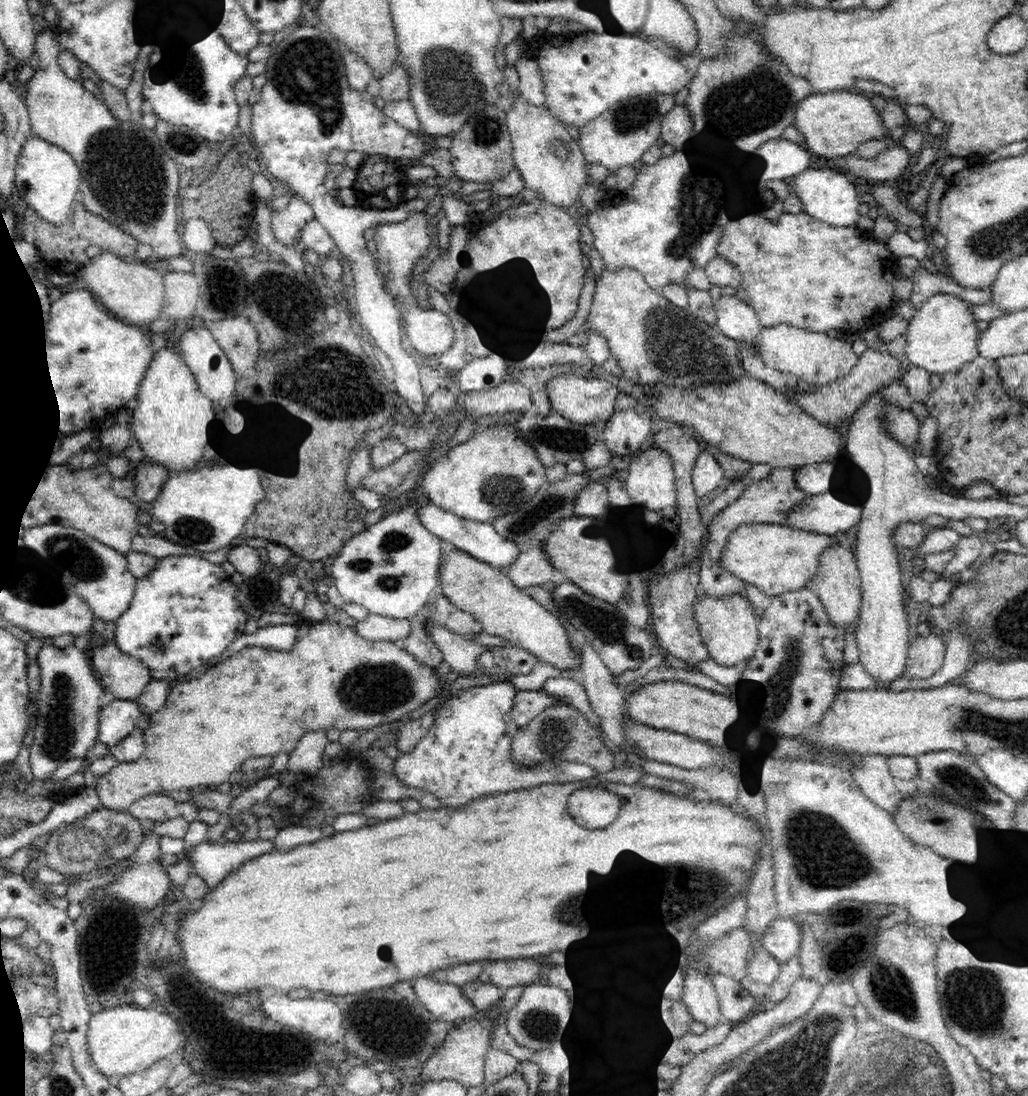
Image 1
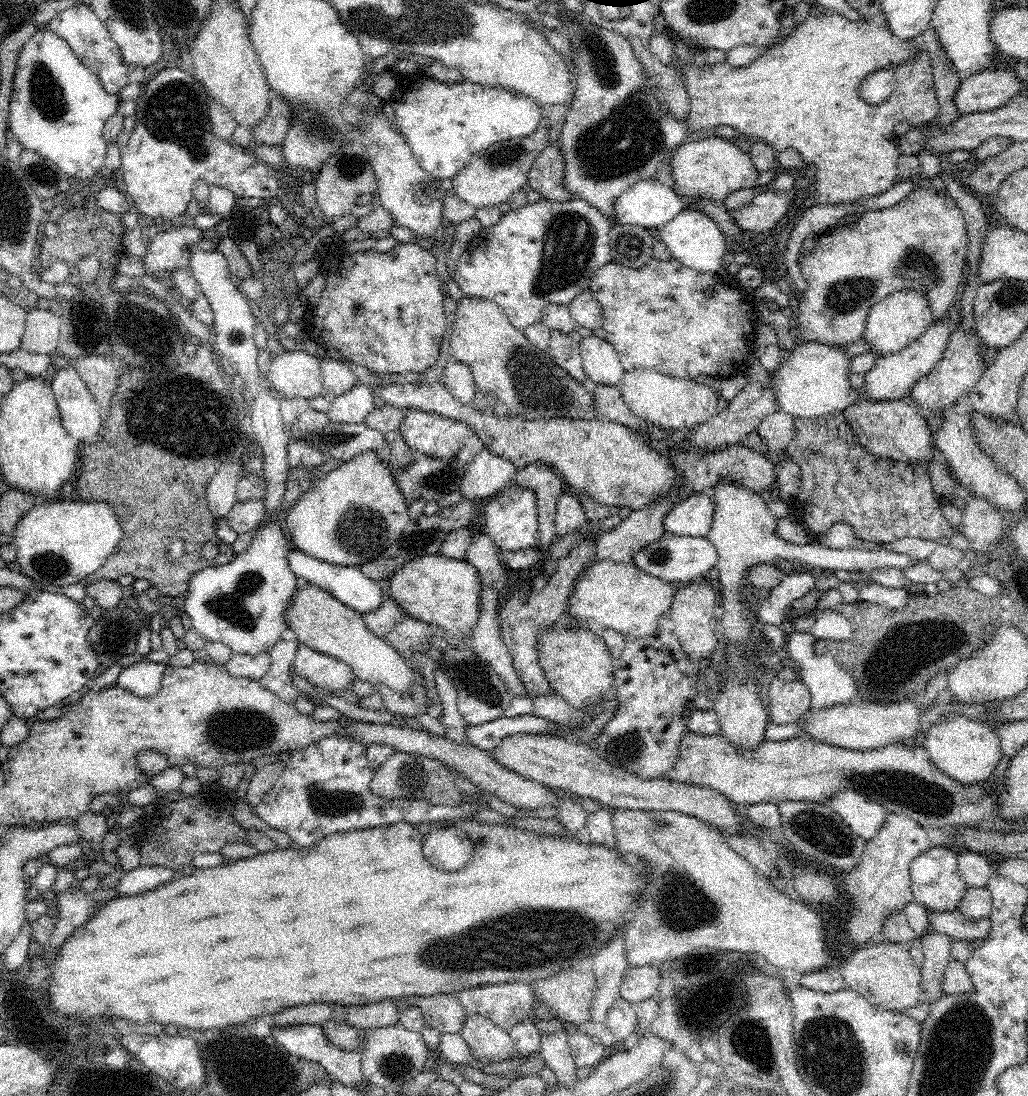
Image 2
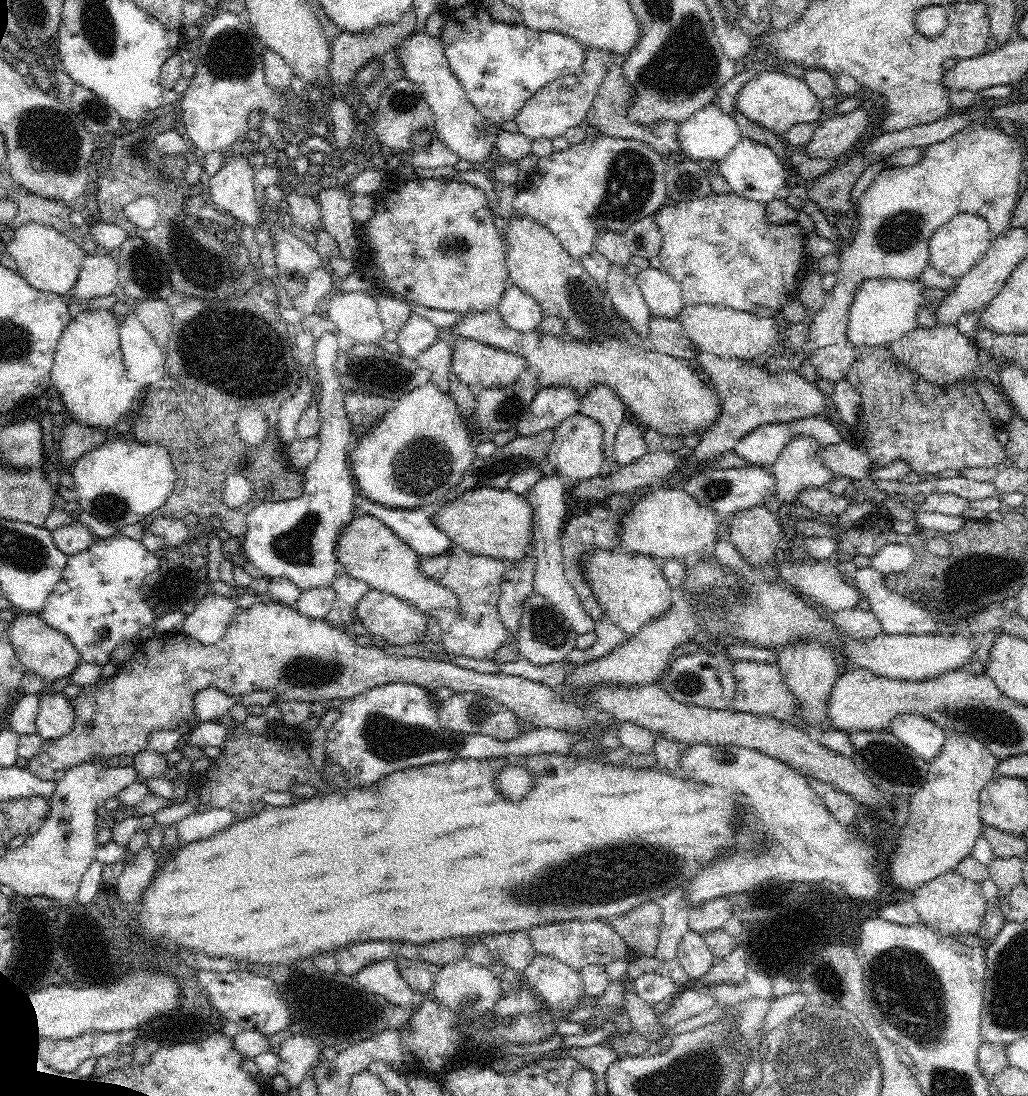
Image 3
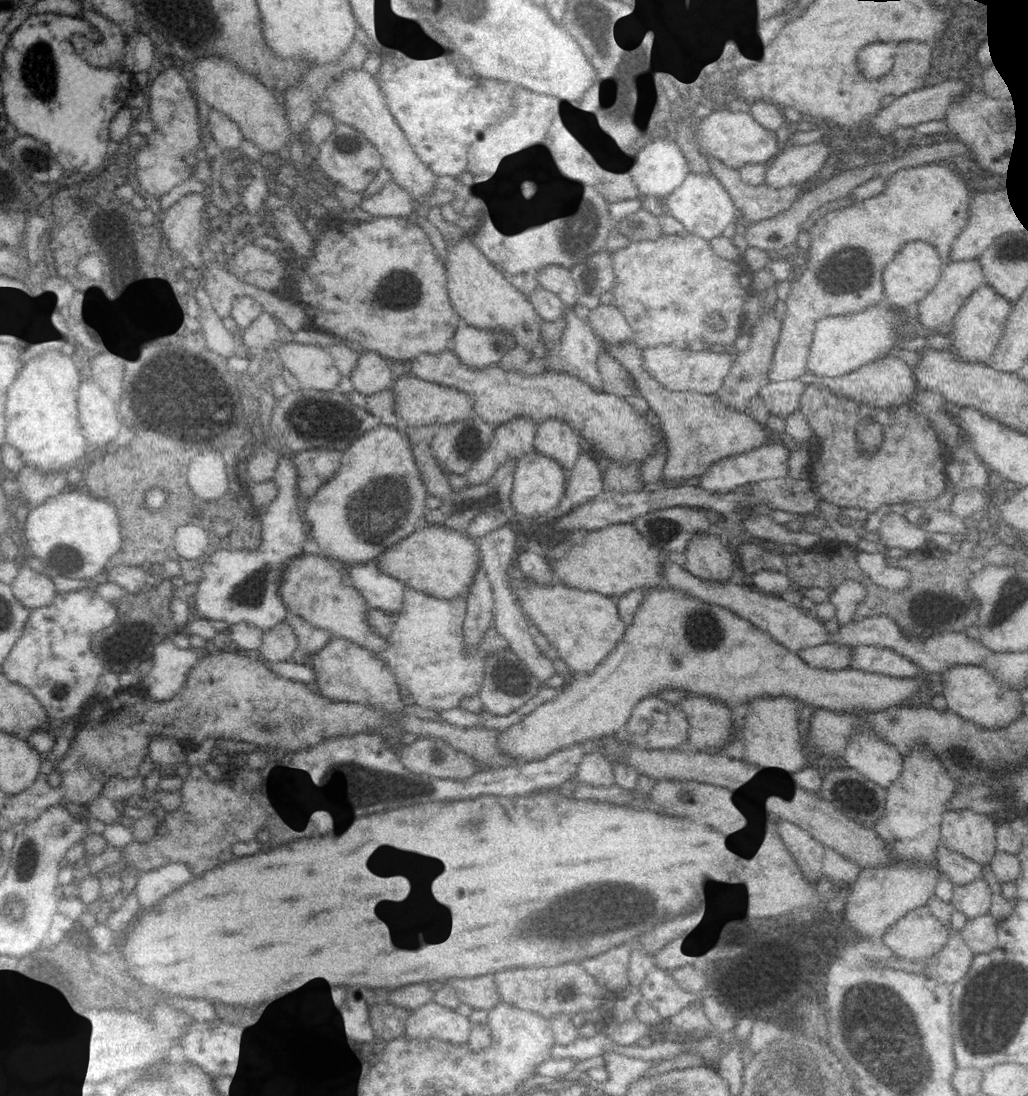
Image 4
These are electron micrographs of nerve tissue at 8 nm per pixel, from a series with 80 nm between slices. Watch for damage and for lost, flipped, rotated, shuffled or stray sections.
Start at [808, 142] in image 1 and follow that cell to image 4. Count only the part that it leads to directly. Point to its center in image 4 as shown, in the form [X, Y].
[733, 138]

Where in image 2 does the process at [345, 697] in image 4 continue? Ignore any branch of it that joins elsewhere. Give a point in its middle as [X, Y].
[325, 672]

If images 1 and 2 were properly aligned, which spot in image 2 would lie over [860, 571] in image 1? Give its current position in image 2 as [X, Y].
[719, 620]

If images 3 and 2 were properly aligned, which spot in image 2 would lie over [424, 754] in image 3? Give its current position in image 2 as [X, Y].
[358, 814]

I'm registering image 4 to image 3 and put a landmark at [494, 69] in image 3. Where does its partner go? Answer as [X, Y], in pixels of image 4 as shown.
[440, 115]

